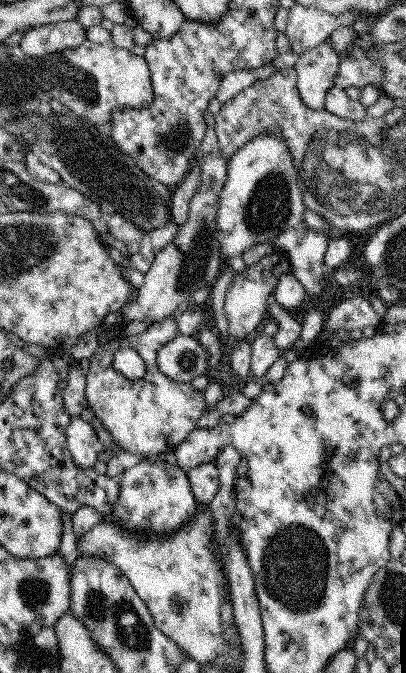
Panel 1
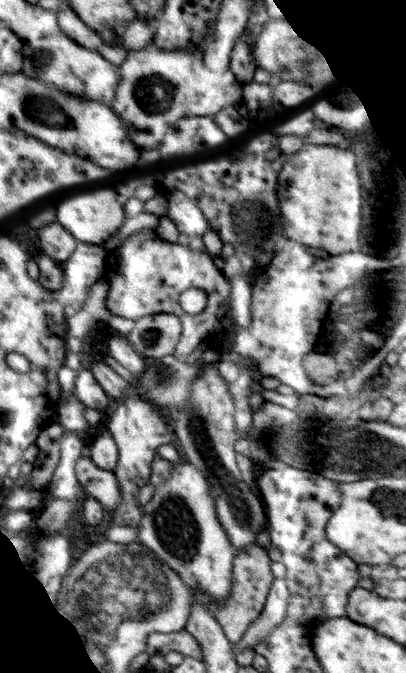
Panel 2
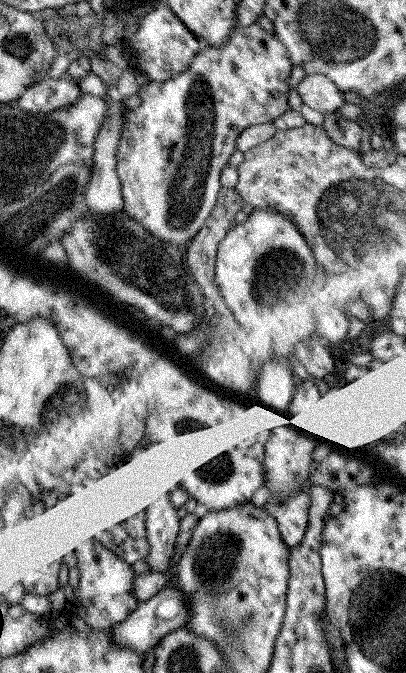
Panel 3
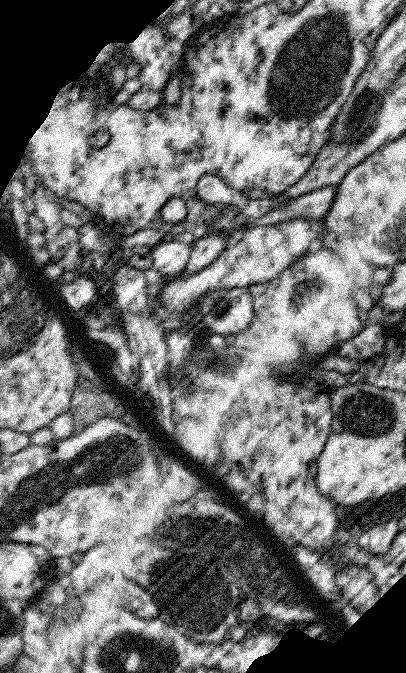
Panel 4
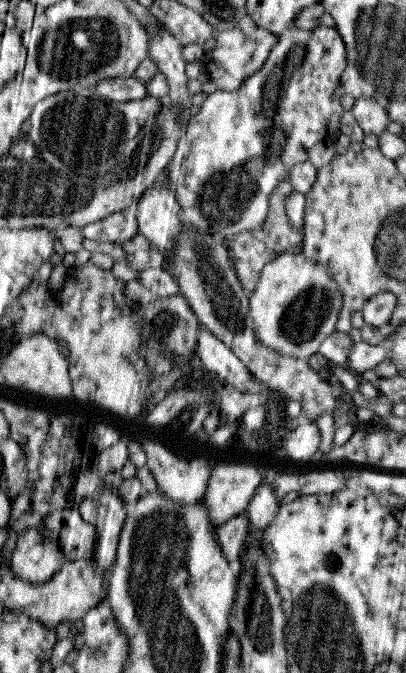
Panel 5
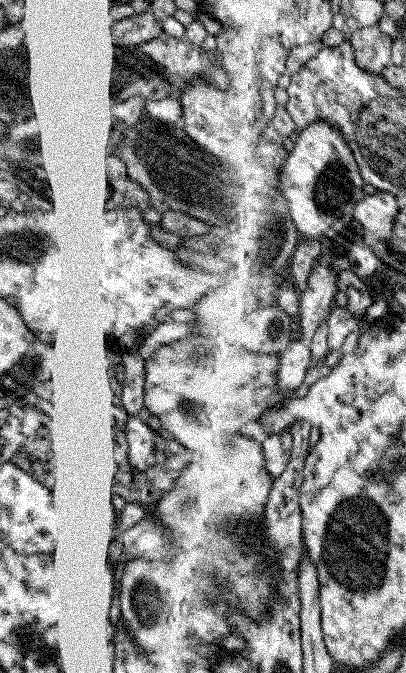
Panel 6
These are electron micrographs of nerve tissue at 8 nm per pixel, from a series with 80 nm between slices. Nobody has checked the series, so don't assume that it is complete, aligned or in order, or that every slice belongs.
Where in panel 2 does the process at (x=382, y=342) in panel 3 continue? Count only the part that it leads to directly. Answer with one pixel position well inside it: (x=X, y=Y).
(x=47, y=442)

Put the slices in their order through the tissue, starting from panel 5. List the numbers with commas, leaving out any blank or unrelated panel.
5, 4, 3, 6, 1, 2

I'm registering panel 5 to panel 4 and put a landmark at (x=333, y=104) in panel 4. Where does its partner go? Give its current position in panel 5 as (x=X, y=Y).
(x=288, y=614)

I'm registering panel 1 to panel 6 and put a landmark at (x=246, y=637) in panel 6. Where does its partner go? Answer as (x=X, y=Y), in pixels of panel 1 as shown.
(x=182, y=667)

